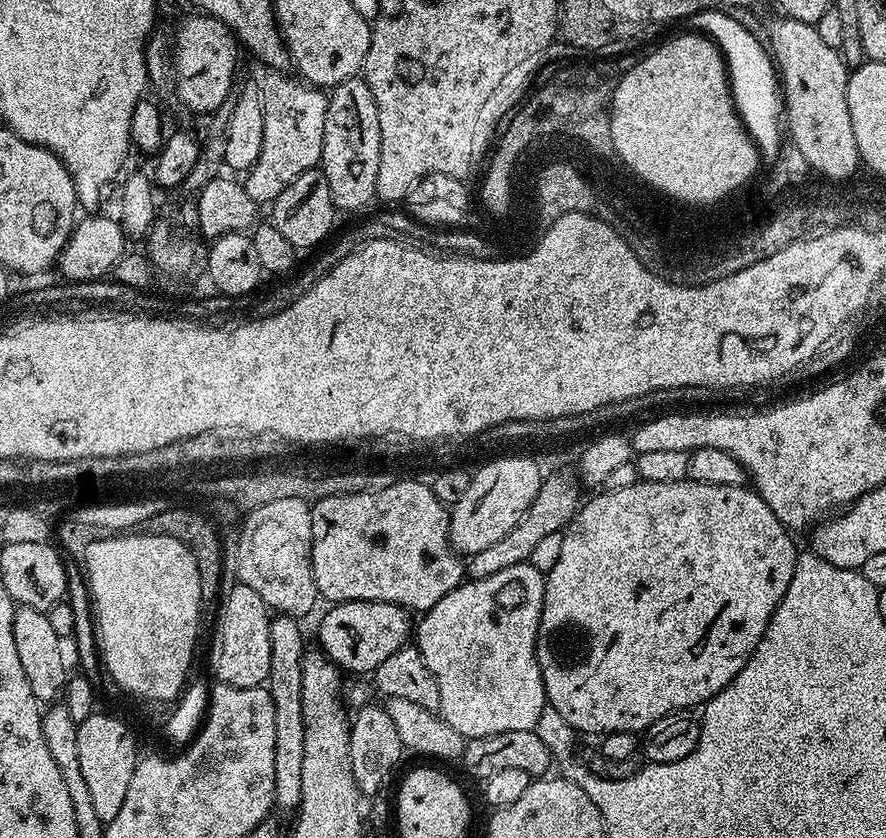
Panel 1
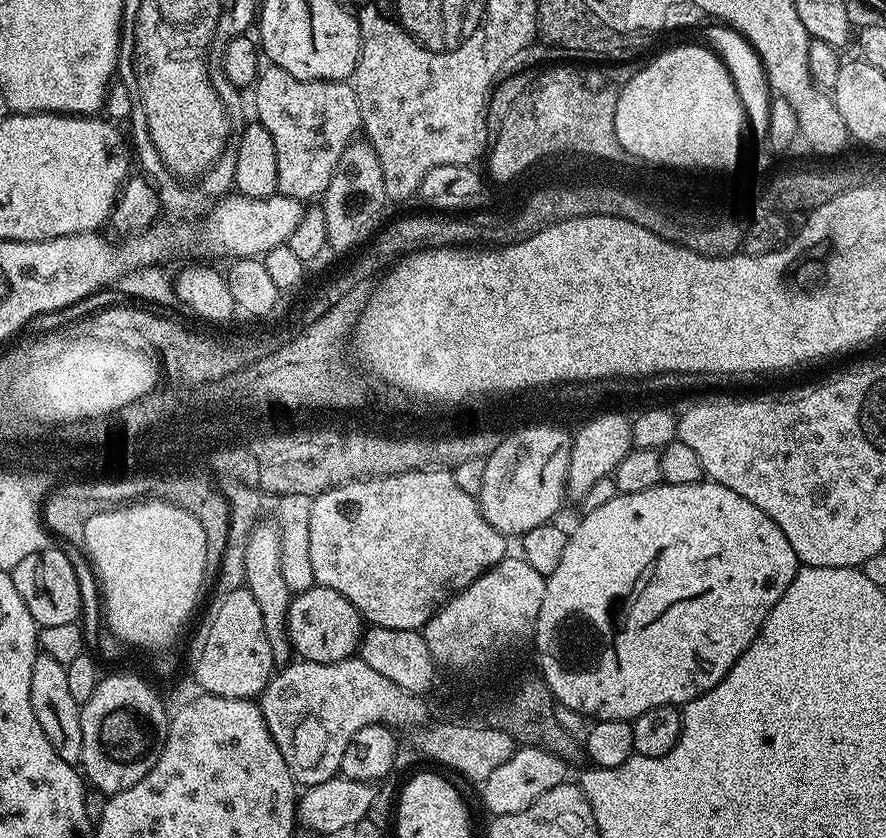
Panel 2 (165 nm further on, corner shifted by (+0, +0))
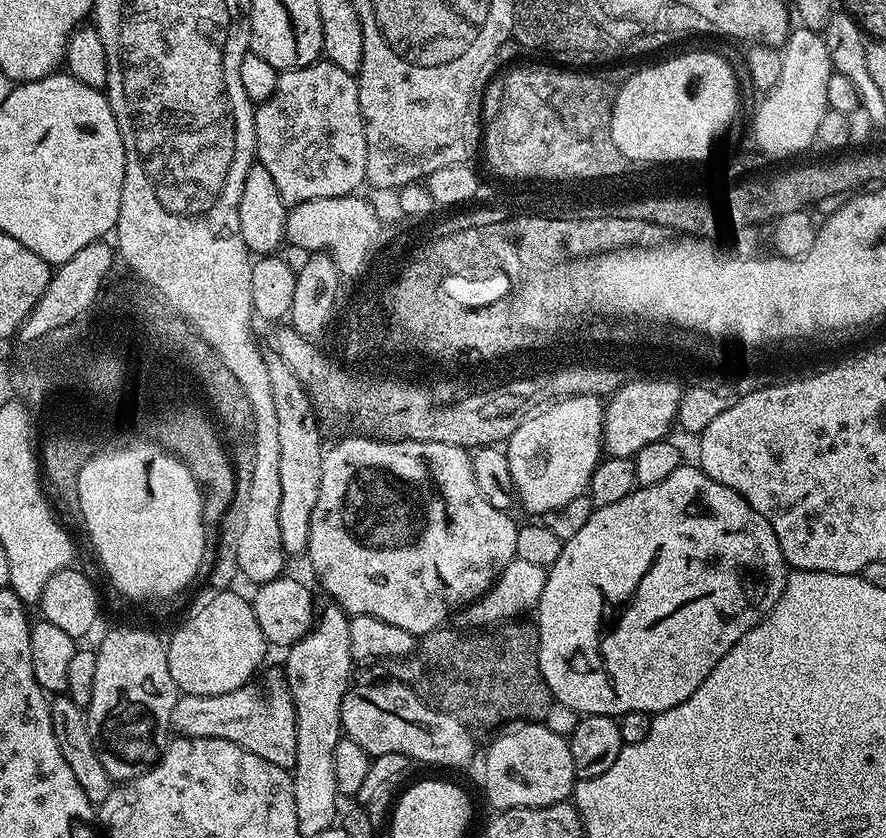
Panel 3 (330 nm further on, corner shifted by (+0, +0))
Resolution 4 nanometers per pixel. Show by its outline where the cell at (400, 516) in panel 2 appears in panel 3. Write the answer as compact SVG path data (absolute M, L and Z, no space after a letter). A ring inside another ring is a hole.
M348 436L345 440L340 440L332 449L330 447L323 453L321 462L321 485L318 486L318 500L314 505L313 513L310 516L309 526L309 542L306 551L306 559L312 563L312 572L320 579L320 584L326 591L332 595L331 599L339 606L341 610L347 612L349 617L353 616L373 616L374 618L382 618L382 622L390 622L390 626L402 626L402 630L406 630L417 638L425 636L426 633L432 632L434 629L441 627L445 623L444 620L448 616L448 612L452 612L455 608L464 610L470 602L477 601L483 596L490 587L495 583L504 570L507 564L516 559L516 543L518 542L518 527L517 521L512 521L513 518L509 513L502 510L494 510L494 506L490 506L490 502L486 502L486 498L482 498L482 494L478 491L478 486L474 483L474 466L472 465L472 457L469 449L459 448L458 446L446 446L446 442L418 442L417 440L406 439L380 439L367 440L364 436Z

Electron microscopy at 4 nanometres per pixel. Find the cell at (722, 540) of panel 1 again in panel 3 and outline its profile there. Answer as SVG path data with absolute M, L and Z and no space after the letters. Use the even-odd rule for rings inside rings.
M682 466L674 470L670 478L654 482L654 486L638 486L633 492L626 494L622 502L614 502L614 506L602 506L593 510L582 530L564 541L564 549L562 554L558 554L558 562L547 569L545 589L542 590L538 605L540 669L546 686L552 691L553 701L557 705L565 704L575 714L613 718L622 717L628 712L665 712L686 702L690 694L694 694L694 690L698 690L698 686L706 682L706 678L714 670L714 666L722 662L724 655L779 602L789 571L770 522L766 522L766 518L762 518L762 514L758 514L758 510L754 510L754 506L750 506L746 498L722 486L722 482L714 482L714 478L706 475L699 466Z

